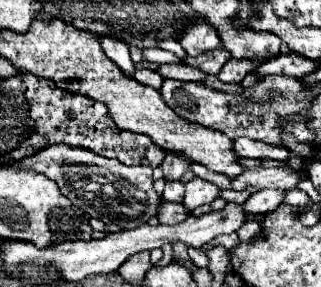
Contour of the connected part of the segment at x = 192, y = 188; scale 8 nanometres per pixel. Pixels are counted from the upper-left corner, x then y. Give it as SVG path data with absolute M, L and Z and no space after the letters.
M193 177L189 183L185 183L185 201L183 201L183 207L193 211L195 207L209 205L217 197L219 197L219 187L217 185L209 183L209 181L203 181L199 177Z

